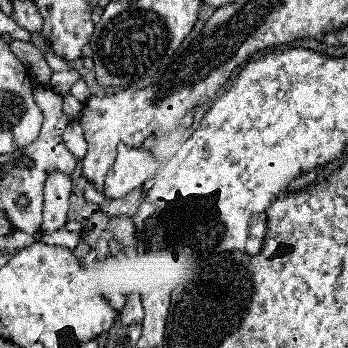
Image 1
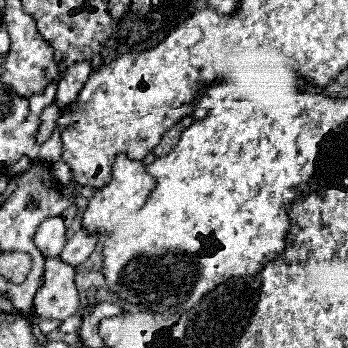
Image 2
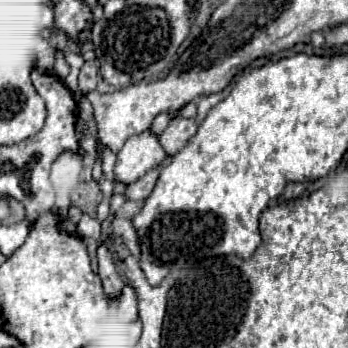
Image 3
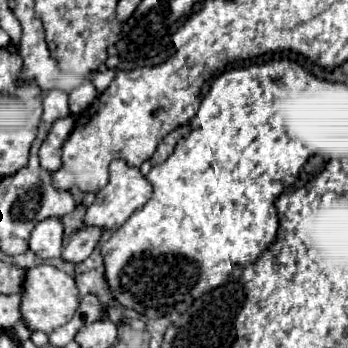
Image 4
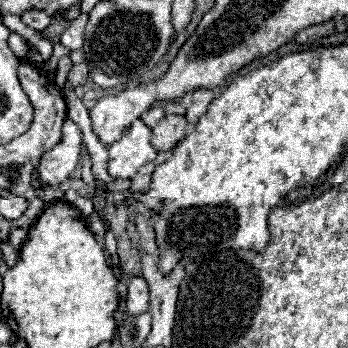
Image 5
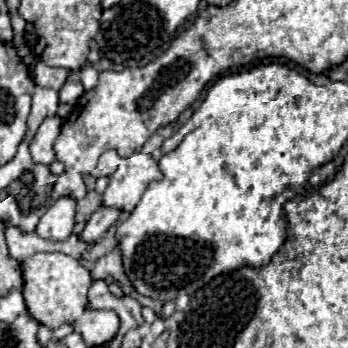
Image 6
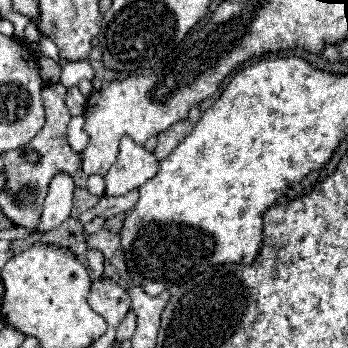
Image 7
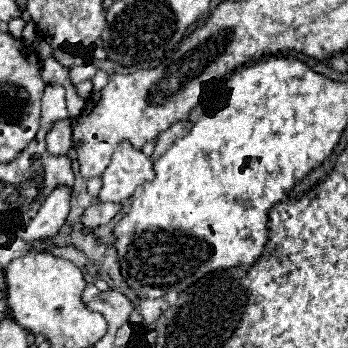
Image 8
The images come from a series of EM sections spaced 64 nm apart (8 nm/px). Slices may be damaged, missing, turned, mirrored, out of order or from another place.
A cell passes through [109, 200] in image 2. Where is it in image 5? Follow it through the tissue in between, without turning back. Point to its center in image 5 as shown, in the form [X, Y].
[125, 158]

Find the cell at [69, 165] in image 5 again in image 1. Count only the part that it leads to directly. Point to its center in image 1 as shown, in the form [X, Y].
[58, 187]

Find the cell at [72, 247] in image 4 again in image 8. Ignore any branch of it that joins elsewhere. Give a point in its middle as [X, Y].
[96, 216]

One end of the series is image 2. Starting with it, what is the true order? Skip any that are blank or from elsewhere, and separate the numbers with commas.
2, 4, 6, 8, 7, 1, 3, 5

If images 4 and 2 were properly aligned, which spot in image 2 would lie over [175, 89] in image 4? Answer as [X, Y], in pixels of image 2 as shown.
[165, 81]

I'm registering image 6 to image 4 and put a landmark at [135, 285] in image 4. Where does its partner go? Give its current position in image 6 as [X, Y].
[144, 274]

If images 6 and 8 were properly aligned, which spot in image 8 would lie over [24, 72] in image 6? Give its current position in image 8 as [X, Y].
[35, 69]

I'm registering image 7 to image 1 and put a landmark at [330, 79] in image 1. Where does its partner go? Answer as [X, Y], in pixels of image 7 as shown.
[325, 86]

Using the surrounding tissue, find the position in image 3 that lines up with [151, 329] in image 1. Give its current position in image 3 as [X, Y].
[146, 336]

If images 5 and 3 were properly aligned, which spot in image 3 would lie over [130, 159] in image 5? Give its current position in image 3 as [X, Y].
[140, 158]

